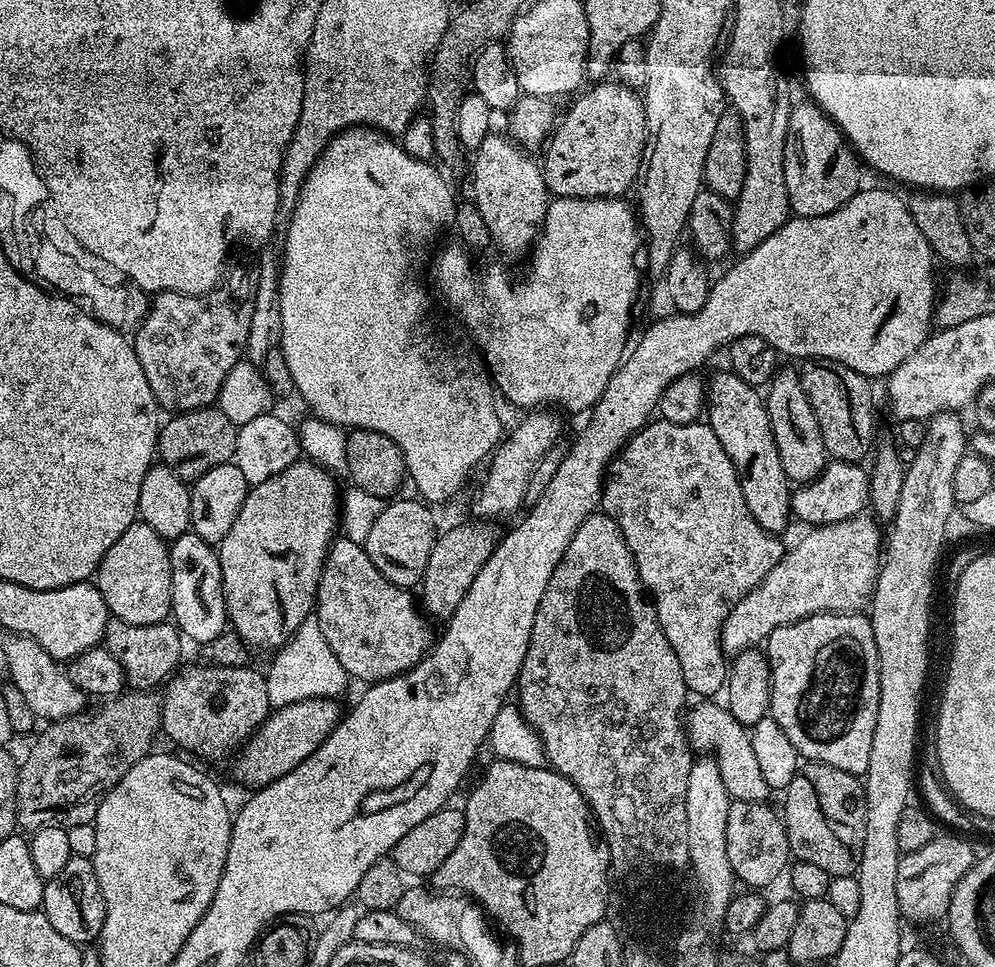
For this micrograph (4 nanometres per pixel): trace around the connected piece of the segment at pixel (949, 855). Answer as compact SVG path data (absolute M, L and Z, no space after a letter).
M937 834L933 840L926 842L926 846L922 846L922 850L914 850L901 855L898 862L898 906L900 907L901 917L905 921L917 920L920 924L928 924L931 920L943 921L947 917L950 898L954 894L958 882L962 882L964 875L976 863L977 853L972 853L972 848L966 841L959 840L959 838L964 838L956 834L948 835L952 836Z

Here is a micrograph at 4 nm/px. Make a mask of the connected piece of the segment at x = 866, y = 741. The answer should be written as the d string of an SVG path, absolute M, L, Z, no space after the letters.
M819 612L769 634L766 641L768 665L772 668L770 714L782 726L786 738L805 761L834 766L860 776L870 762L874 722L878 722L878 646L874 644L872 621L860 612Z

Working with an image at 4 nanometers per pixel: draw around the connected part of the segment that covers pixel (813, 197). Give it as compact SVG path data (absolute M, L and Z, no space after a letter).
M811 102L797 103L790 114L784 151L788 207L798 216L821 216L838 210L862 187L861 161L839 126Z

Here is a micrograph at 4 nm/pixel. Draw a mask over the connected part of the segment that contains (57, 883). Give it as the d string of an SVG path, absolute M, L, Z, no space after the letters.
M73 856L66 867L54 878L44 882L44 917L58 930L58 934L70 938L70 942L88 946L91 942L99 941L102 926L106 922L106 902L102 898L102 886L98 886L98 874L94 874L91 860L81 856Z

